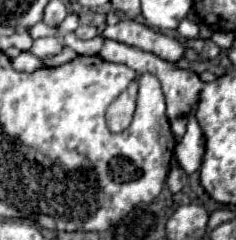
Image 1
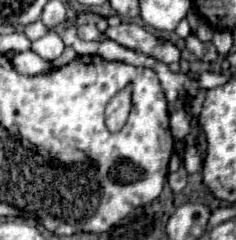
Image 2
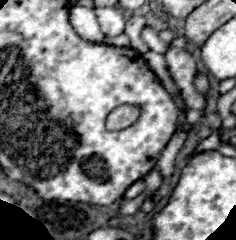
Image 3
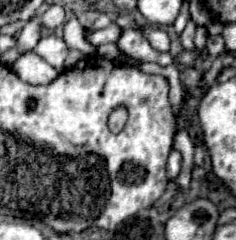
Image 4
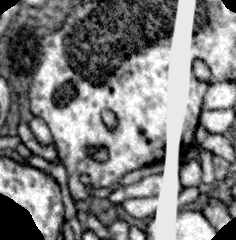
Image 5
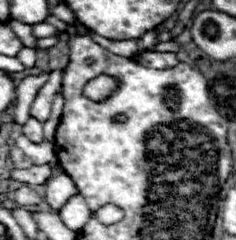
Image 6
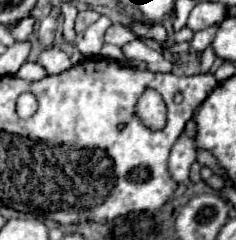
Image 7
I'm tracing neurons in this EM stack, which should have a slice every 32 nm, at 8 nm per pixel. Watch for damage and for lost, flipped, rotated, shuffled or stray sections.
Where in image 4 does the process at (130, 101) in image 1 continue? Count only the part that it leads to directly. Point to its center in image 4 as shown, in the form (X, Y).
(119, 116)

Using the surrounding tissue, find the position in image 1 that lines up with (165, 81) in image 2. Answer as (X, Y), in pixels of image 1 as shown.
(166, 83)

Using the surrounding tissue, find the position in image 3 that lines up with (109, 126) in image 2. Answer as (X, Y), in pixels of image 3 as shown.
(108, 121)

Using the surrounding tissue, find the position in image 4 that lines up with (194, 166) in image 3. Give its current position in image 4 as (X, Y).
(205, 108)

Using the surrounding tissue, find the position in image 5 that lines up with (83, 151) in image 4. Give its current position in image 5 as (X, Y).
(114, 72)

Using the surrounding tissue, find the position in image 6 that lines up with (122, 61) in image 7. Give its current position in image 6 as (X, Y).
(57, 122)

